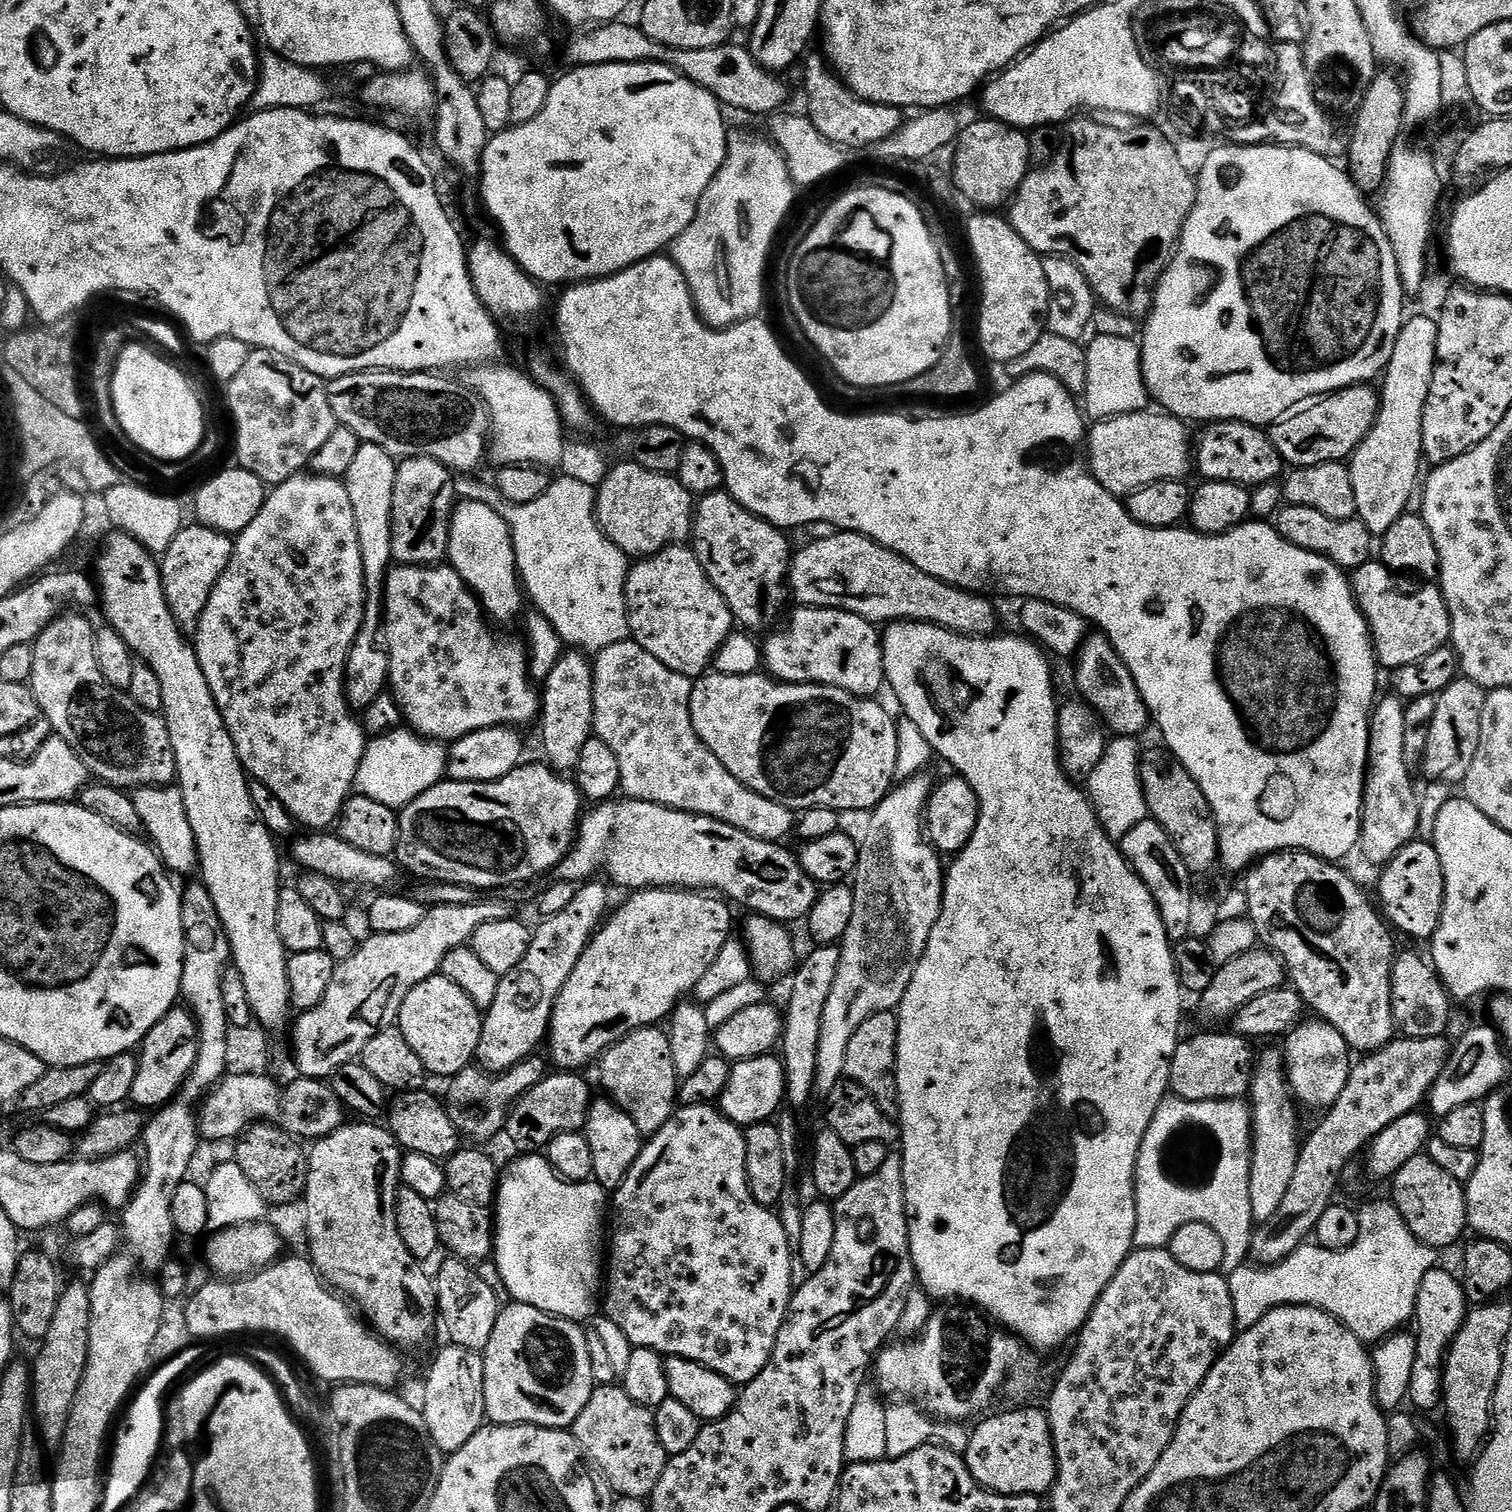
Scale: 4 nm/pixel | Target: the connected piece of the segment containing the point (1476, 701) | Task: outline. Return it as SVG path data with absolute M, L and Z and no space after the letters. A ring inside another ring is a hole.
M1458 678L1452 685L1436 697L1436 709L1430 726L1430 738L1422 761L1422 769L1427 779L1449 786L1459 785L1478 754L1478 742L1482 734L1482 710L1486 706L1486 689L1473 680Z

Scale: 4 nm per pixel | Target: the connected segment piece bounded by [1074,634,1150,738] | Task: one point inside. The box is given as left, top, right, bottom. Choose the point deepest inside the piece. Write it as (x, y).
(1105, 683)

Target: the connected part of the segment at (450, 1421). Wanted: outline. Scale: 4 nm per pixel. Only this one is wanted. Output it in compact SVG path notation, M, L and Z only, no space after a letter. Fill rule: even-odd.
M449 1343L432 1360L428 1377L424 1380L424 1421L430 1430L430 1438L440 1447L441 1452L456 1452L480 1428L485 1427L486 1398L484 1397L484 1358L481 1353L466 1350L462 1346Z

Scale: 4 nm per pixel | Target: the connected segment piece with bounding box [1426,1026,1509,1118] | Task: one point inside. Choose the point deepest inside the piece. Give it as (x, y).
(1475, 1067)

